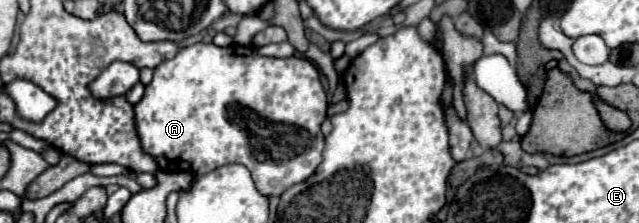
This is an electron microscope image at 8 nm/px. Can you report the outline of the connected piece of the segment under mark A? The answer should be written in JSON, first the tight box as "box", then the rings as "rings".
{"box":[134,43,328,197],"rings":[[[194,43],[190,47],[180,49],[174,59],[168,59],[154,69],[154,79],[146,85],[144,97],[134,105],[134,113],[136,113],[136,131],[140,137],[142,151],[148,153],[158,163],[158,169],[188,171],[188,173],[192,171],[196,175],[204,175],[204,173],[210,173],[210,171],[222,167],[222,163],[240,163],[240,165],[248,167],[248,171],[252,173],[252,179],[254,179],[258,191],[262,191],[262,195],[266,195],[266,197],[272,197],[272,195],[282,195],[292,185],[306,181],[320,165],[322,151],[324,151],[324,135],[320,131],[320,125],[326,119],[326,107],[328,107],[328,97],[322,89],[320,73],[308,59],[264,57],[264,55],[258,55],[258,51],[254,47],[244,47],[244,45],[216,47],[214,43]]]}

